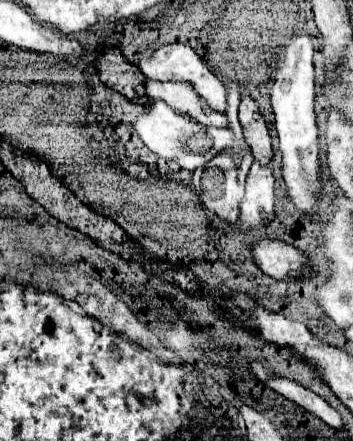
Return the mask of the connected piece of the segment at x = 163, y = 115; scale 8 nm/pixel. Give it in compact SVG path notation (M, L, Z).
M154 100L148 110L136 116L132 122L132 128L138 132L138 138L160 158L164 160L174 160L182 168L194 172L196 168L204 166L204 162L212 160L220 150L230 148L232 152L238 154L236 140L232 140L232 132L228 128L214 128L214 126L204 126L176 110L172 110L166 102Z

